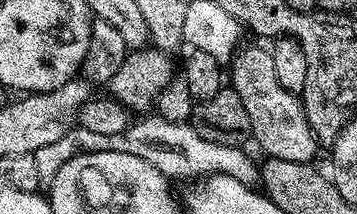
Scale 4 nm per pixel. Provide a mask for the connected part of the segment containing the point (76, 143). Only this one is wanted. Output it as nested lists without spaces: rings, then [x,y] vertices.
[[[149,115],[141,121],[130,126],[130,129],[120,133],[119,135],[95,135],[91,131],[76,127],[67,131],[63,135],[63,139],[59,139],[55,143],[47,143],[47,147],[39,147],[39,151],[33,154],[36,165],[39,167],[39,175],[42,182],[48,183],[55,179],[55,175],[59,171],[59,167],[63,167],[63,163],[67,163],[67,159],[77,157],[81,153],[98,153],[99,151],[123,151],[127,155],[139,155],[139,159],[143,159],[147,163],[154,165],[160,173],[164,173],[170,179],[176,177],[189,177],[204,179],[211,173],[222,173],[228,177],[234,177],[246,183],[253,183],[258,180],[259,169],[253,161],[244,152],[244,148],[235,145],[220,145],[219,143],[211,143],[211,139],[203,139],[203,135],[199,135],[199,131],[195,131],[192,124],[176,124],[169,123],[158,115]]]

